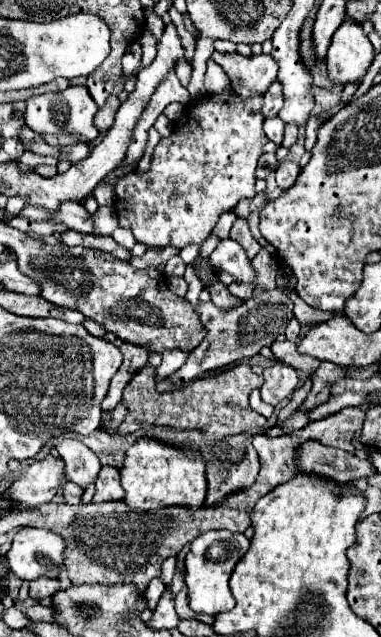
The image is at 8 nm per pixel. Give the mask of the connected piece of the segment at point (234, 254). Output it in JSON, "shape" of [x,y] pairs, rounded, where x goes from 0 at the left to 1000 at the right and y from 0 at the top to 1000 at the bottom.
{"shape":[[[612,375],[575,378],[575,385],[554,397],[549,410],[564,422],[622,435],[622,444],[664,444],[669,441],[669,425],[659,419],[659,410],[648,407],[643,391]]]}

